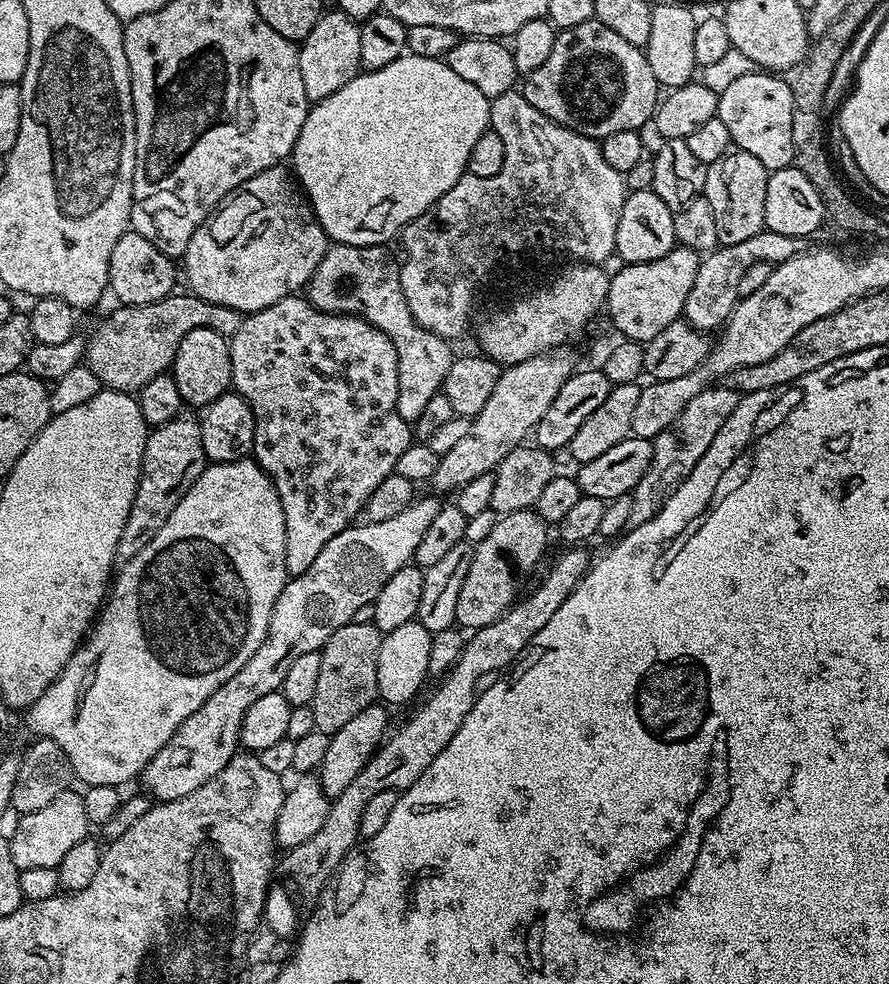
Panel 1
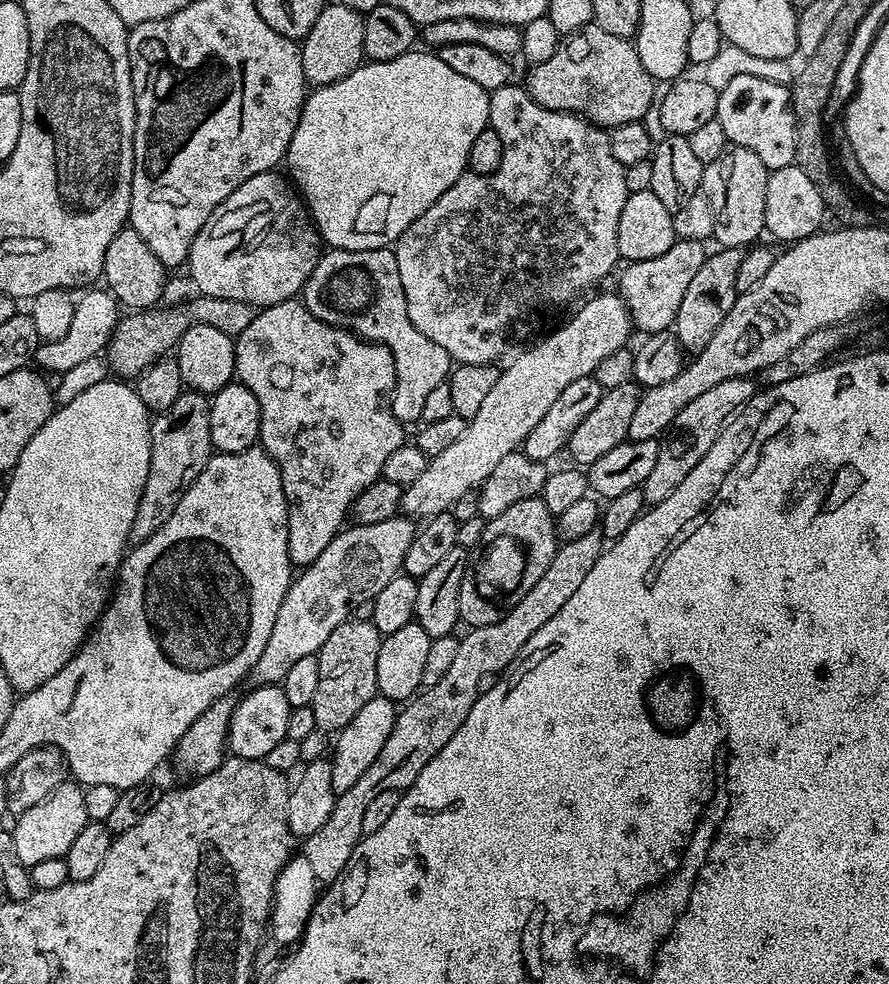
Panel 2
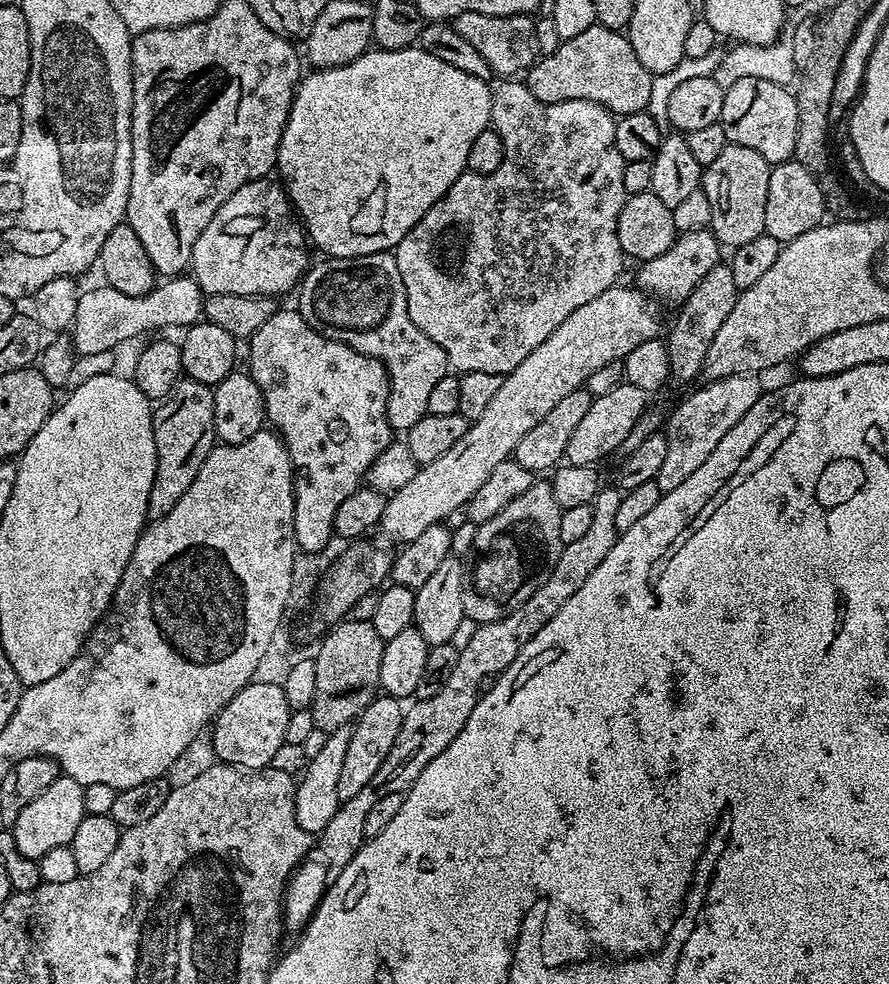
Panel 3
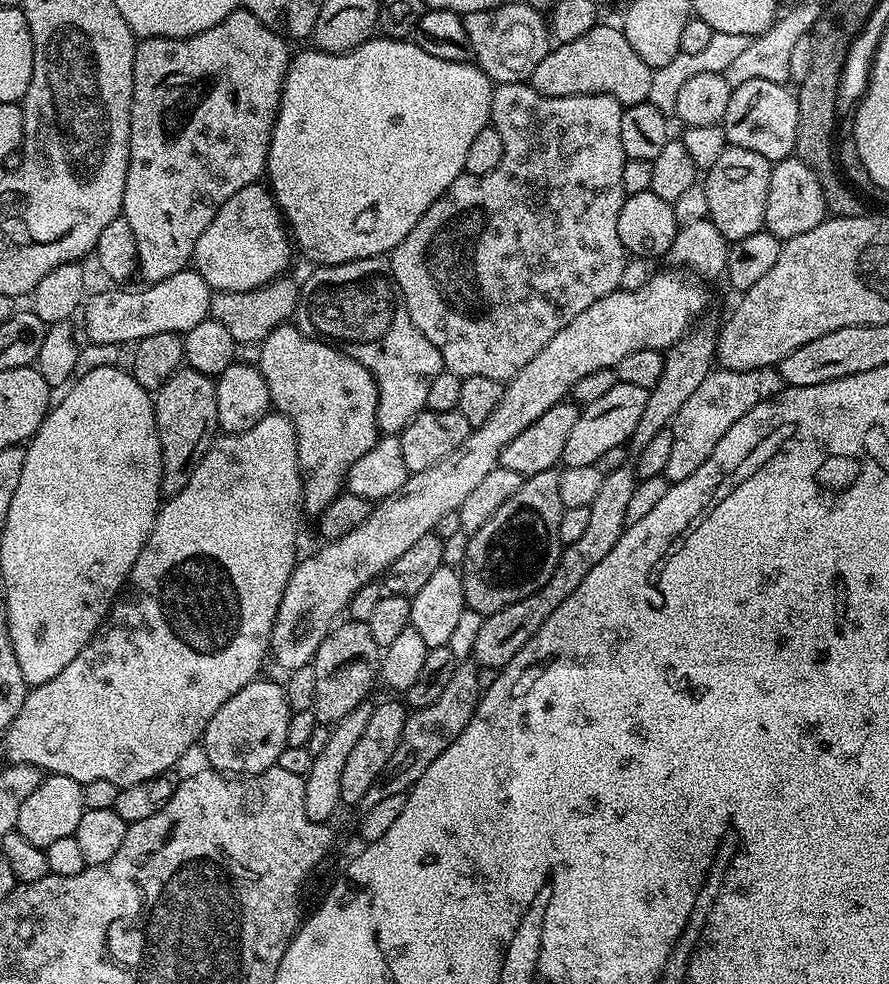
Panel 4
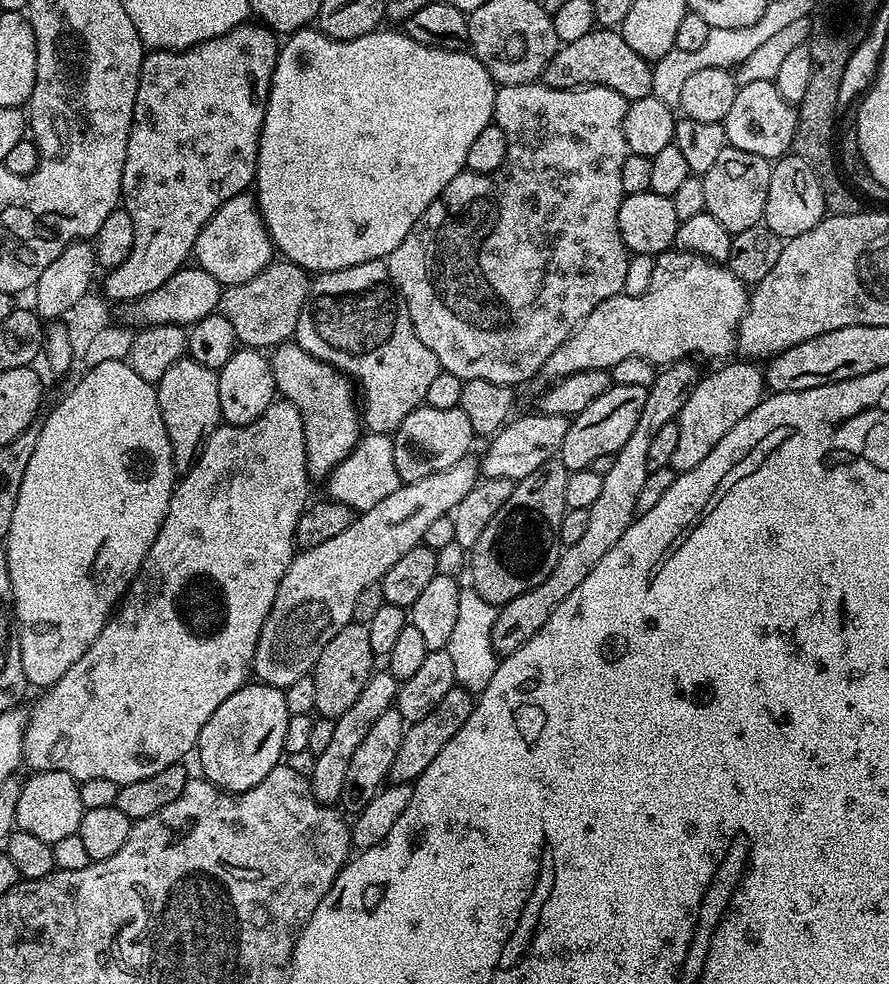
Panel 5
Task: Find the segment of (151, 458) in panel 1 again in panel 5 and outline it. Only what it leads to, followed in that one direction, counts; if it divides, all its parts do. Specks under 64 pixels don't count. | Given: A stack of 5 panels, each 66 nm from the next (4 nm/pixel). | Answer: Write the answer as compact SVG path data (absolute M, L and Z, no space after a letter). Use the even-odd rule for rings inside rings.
M185 358L174 362L154 387L162 410L162 422L166 422L174 466L177 473L183 474L196 465L204 449L204 441L222 423L218 406L218 372L215 368L202 366L202 362Z

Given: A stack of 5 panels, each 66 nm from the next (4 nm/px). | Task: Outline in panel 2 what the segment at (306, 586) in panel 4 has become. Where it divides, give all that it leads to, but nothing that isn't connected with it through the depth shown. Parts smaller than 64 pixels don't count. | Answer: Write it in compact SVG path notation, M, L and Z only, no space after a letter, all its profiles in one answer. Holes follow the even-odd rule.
M619 294L596 296L586 301L561 328L554 329L533 348L526 349L500 368L498 382L494 382L490 395L482 401L478 414L468 421L462 438L458 438L454 446L442 450L442 454L431 457L422 475L406 485L400 500L401 509L409 517L427 518L449 511L462 494L476 492L484 480L490 478L490 470L494 470L506 454L523 445L526 434L538 426L538 421L561 396L562 390L578 378L593 375L606 354L614 354L614 350L629 343L631 332L634 332L632 315Z

